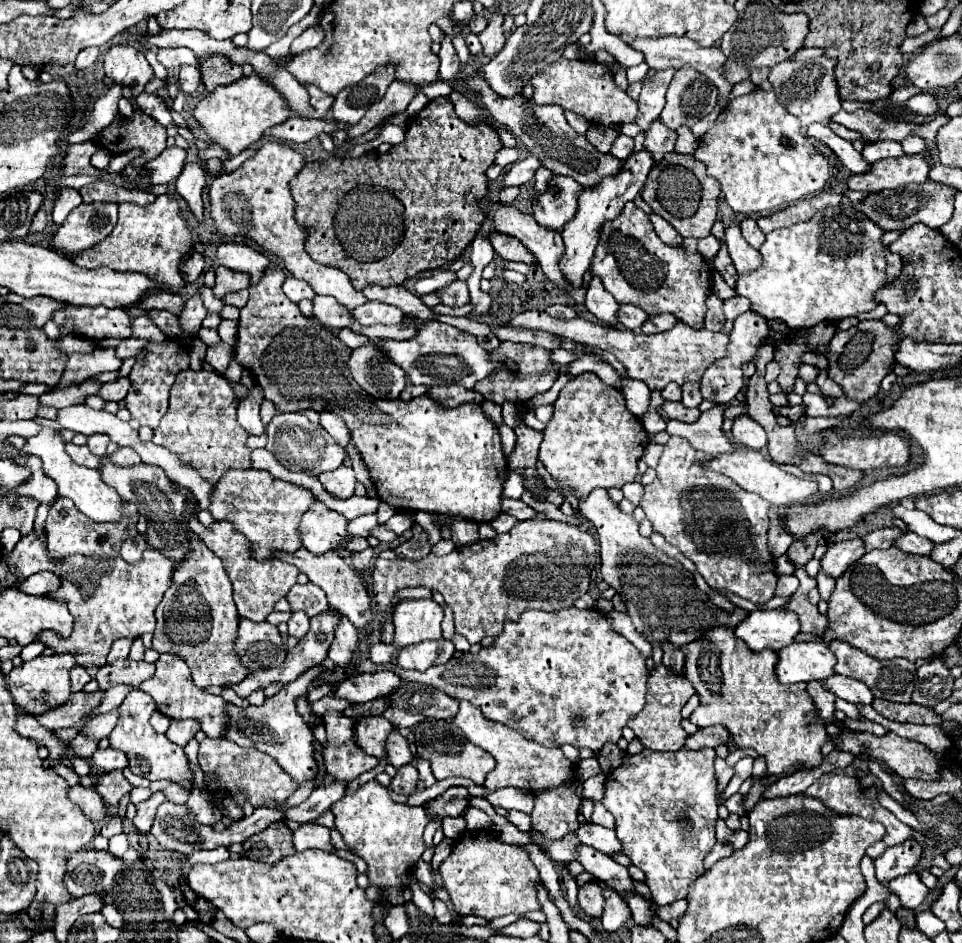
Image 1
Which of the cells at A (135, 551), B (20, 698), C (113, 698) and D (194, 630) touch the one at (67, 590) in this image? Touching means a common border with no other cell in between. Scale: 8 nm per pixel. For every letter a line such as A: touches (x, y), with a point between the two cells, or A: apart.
A: touches (133, 563)
B: touches (67, 653)
C: apart
D: touches (161, 600)

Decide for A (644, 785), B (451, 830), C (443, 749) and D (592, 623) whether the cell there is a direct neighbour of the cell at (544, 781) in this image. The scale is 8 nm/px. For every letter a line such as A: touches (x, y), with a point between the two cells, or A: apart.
A: apart
B: apart
C: touches (476, 745)
D: touches (507, 725)

